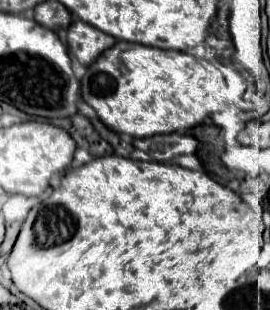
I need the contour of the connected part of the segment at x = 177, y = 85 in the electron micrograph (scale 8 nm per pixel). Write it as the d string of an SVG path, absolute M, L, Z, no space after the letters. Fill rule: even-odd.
M116 42L86 68L80 96L110 130L132 138L150 138L190 130L208 114L224 110L226 82L214 64L186 52Z

